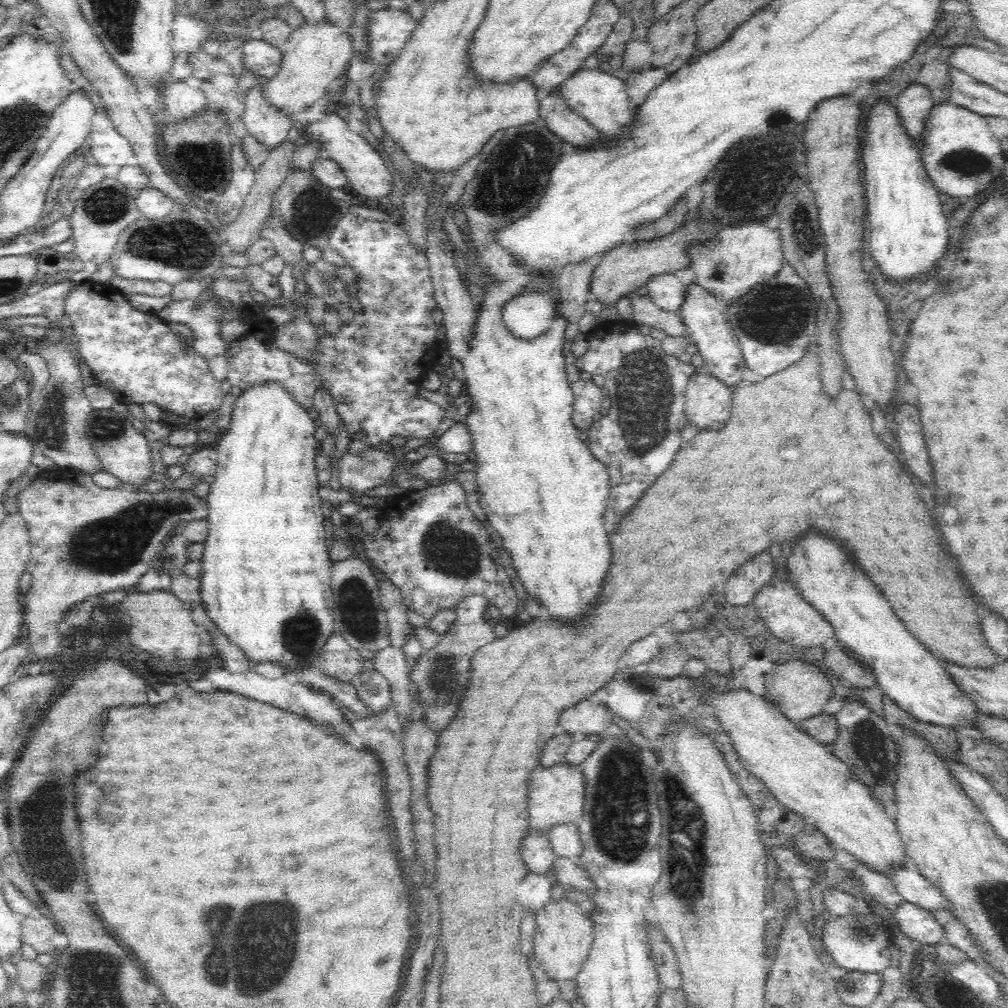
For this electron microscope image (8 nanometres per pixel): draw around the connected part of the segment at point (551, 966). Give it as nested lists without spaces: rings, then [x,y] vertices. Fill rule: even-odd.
[[[563,897],[558,901],[548,901],[536,914],[536,935],[533,956],[540,963],[546,980],[566,982],[575,980],[589,954],[593,942],[592,921],[584,915],[584,907],[579,902]]]

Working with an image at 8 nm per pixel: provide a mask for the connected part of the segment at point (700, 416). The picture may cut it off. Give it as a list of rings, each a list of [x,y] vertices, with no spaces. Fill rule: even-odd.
[[[695,368],[685,391],[685,415],[698,430],[718,430],[728,420],[735,388]]]

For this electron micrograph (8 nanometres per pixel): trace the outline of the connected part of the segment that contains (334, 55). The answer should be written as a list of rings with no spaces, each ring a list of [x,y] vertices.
[[[328,19],[317,25],[305,22],[298,30],[293,30],[281,53],[278,72],[267,79],[260,91],[272,107],[276,107],[292,120],[323,98],[329,84],[348,71],[348,64],[353,57],[349,32],[342,31]]]

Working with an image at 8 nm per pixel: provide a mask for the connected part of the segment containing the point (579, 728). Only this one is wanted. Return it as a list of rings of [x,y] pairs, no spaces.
[[[589,698],[581,700],[562,711],[558,716],[558,725],[569,735],[594,737],[605,732],[613,723],[611,710],[602,703],[593,703]]]

